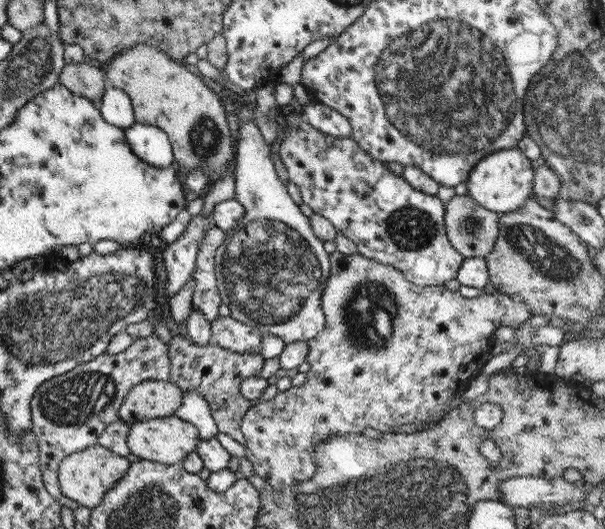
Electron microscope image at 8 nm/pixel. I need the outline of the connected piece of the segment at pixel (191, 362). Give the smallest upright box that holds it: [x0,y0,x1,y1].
[167,330,264,445]

